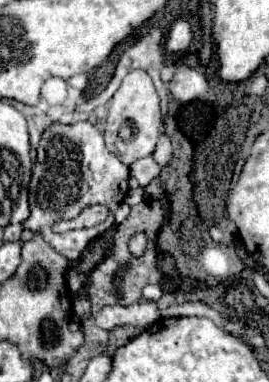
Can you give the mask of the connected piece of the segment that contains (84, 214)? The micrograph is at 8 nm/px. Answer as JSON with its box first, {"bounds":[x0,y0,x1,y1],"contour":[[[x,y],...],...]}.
{"bounds":[57,205,107,229],"contour":[[[91,205],[91,207],[85,207],[75,219],[69,219],[69,221],[59,221],[57,225],[71,225],[71,229],[83,229],[83,227],[93,227],[93,225],[99,225],[107,219],[107,207],[103,205]]]}

